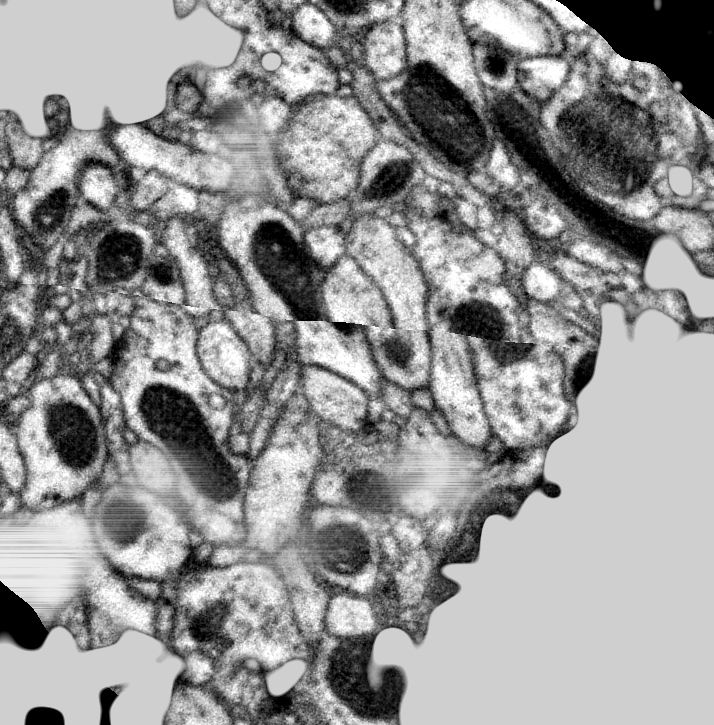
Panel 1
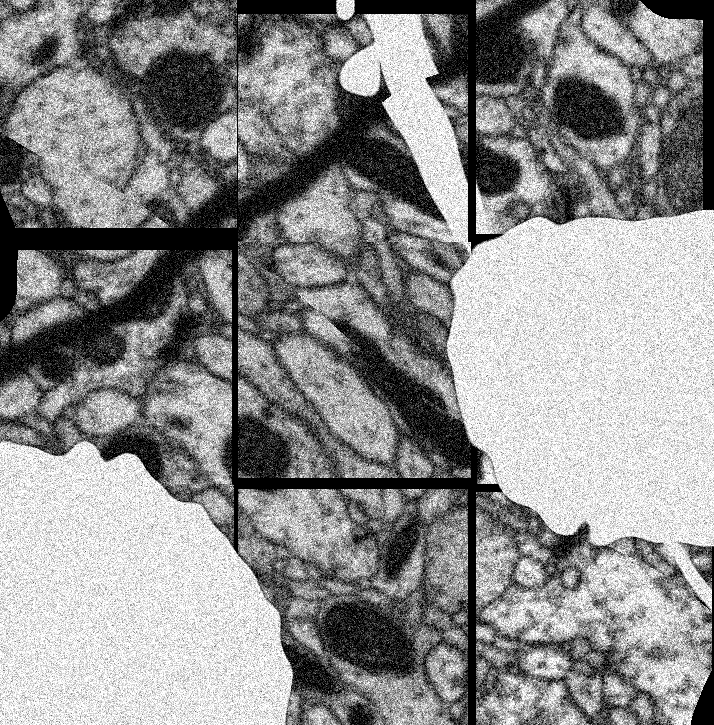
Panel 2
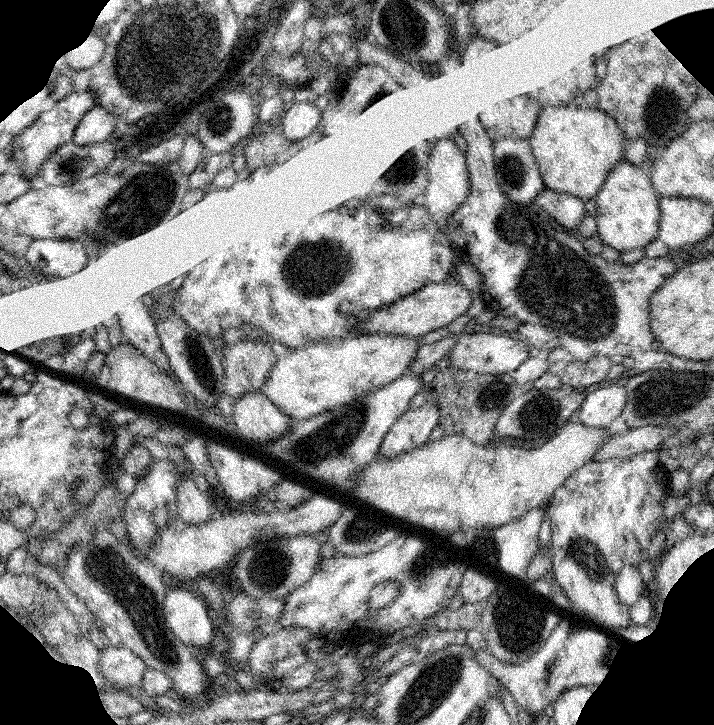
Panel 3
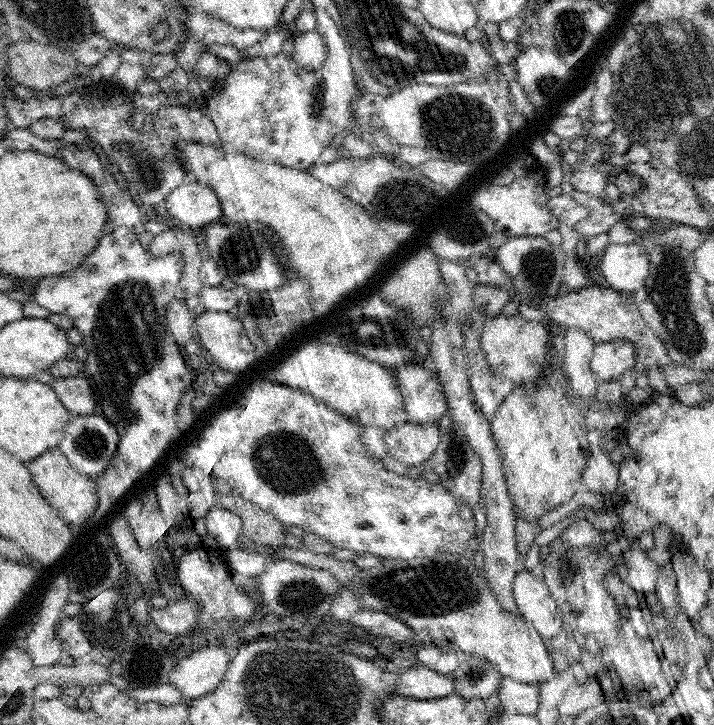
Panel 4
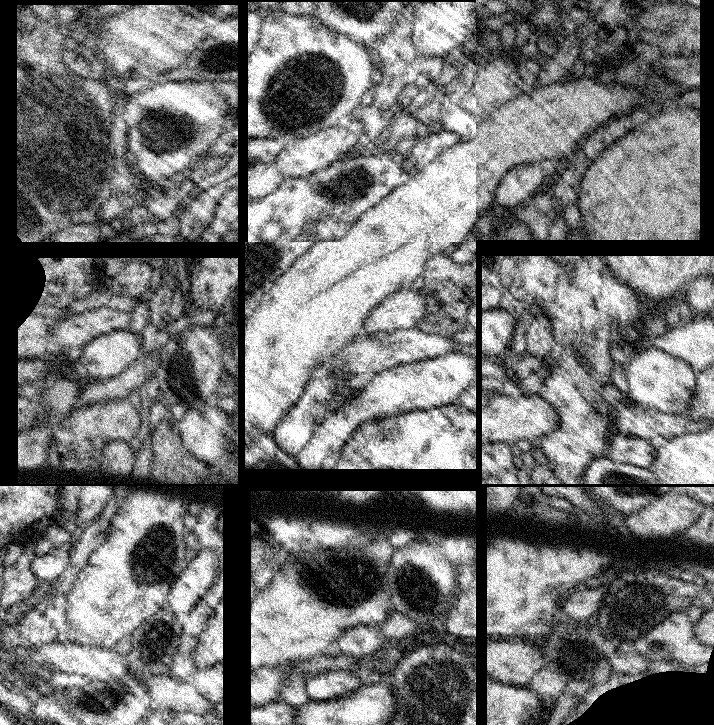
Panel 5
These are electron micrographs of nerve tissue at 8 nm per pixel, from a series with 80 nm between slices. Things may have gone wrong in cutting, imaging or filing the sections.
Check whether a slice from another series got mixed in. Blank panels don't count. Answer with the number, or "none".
none

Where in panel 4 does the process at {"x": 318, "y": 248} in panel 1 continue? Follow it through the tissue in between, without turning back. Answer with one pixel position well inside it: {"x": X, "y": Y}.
{"x": 426, "y": 403}

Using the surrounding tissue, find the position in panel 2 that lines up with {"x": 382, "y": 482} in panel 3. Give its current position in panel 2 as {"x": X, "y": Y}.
{"x": 345, "y": 261}

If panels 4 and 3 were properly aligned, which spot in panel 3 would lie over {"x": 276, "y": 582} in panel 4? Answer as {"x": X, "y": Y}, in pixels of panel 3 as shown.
{"x": 241, "y": 116}

